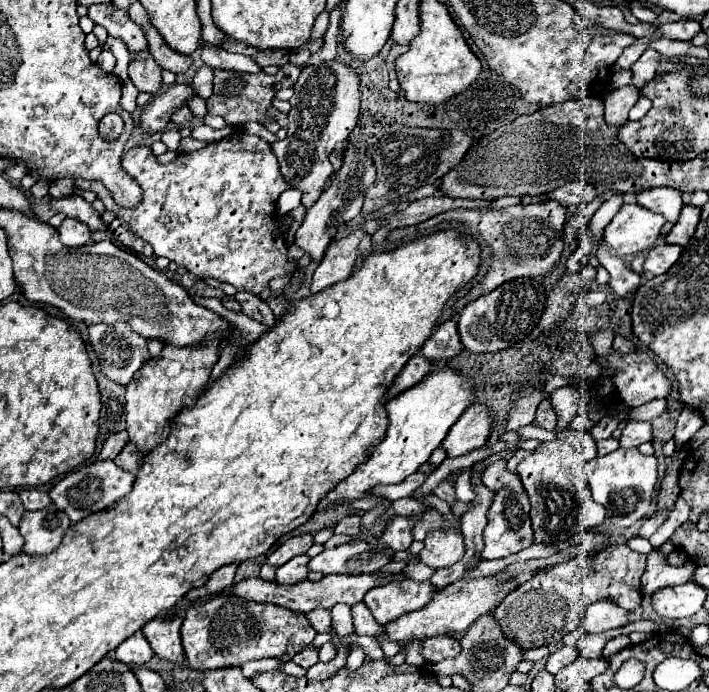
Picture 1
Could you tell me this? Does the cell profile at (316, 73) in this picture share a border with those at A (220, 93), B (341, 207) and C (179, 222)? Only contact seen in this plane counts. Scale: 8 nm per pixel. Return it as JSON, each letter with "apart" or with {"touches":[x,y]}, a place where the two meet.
{"A":{"touches":[297,78]},"B":{"touches":[316,201]},"C":{"touches":[279,166]}}

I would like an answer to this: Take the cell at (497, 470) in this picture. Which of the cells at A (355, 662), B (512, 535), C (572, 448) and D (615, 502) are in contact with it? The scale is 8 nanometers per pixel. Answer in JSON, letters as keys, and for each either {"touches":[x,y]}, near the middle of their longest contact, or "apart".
{"A":"apart","B":{"touches":[510,490]},"C":{"touches":[520,480]},"D":"apart"}

